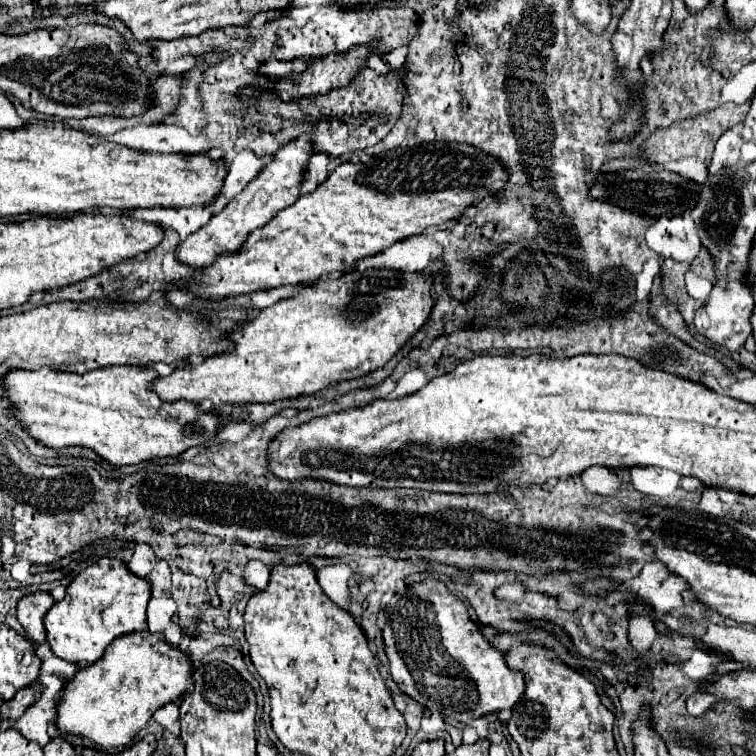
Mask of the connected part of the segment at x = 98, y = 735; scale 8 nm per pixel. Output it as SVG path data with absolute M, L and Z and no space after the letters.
M149 631L121 635L119 639L115 639L115 643L111 643L111 647L107 647L99 663L81 667L73 679L65 681L61 699L57 701L57 729L61 735L85 737L105 751L119 751L147 725L147 721L159 707L167 705L169 701L181 699L181 695L191 689L191 671L193 665L187 653L183 653L179 647L169 645L161 635Z

